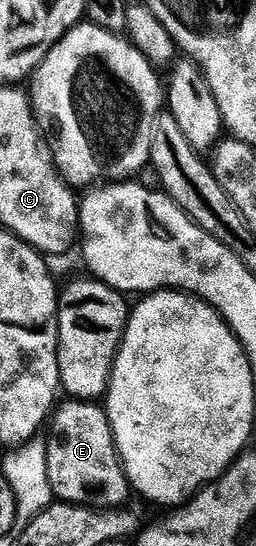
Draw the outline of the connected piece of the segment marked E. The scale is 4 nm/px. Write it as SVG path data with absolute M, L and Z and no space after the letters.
M70 398L65 402L69 403L62 402L56 408L47 434L47 477L54 496L62 503L78 503L80 507L120 508L124 504L121 502L131 495L131 488L121 465L108 410L93 401Z

